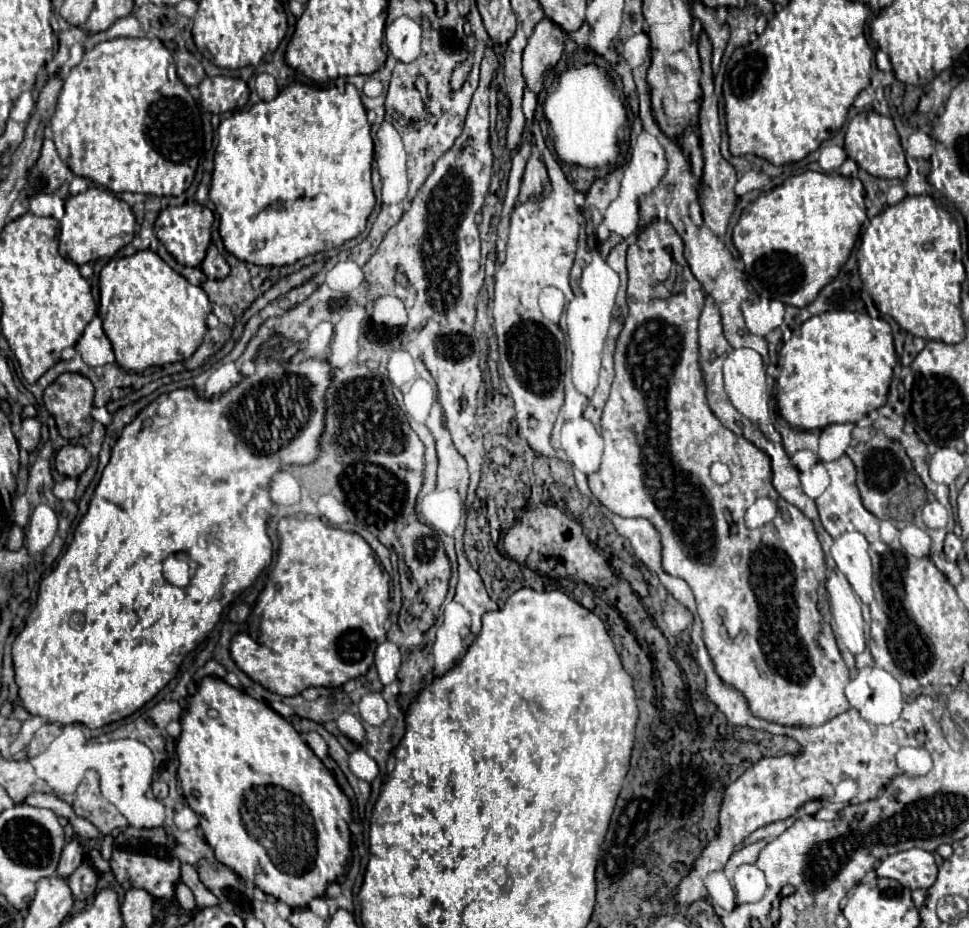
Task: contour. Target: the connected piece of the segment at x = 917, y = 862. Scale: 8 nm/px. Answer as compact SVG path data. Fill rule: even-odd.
M912 848L884 858L876 868L876 874L882 878L894 878L902 886L916 890L916 888L930 888L934 884L938 866L932 852Z

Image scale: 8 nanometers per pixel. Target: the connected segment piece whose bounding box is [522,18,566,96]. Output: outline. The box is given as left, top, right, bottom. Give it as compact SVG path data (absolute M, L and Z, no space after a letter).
M548 18L540 20L528 40L522 58L522 76L526 86L538 96L542 90L544 76L556 66L564 52L566 34Z

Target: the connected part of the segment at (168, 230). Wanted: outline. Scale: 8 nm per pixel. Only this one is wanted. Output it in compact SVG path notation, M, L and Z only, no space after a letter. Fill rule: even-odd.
M186 202L182 206L168 207L163 210L156 222L155 233L166 250L184 266L200 266L211 243L211 228L214 222L212 210L198 202Z

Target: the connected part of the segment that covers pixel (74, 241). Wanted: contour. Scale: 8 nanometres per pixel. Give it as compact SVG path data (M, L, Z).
M92 186L66 200L66 214L60 220L60 254L78 266L98 258L112 258L120 248L132 242L134 228L136 218L132 208L112 192Z

